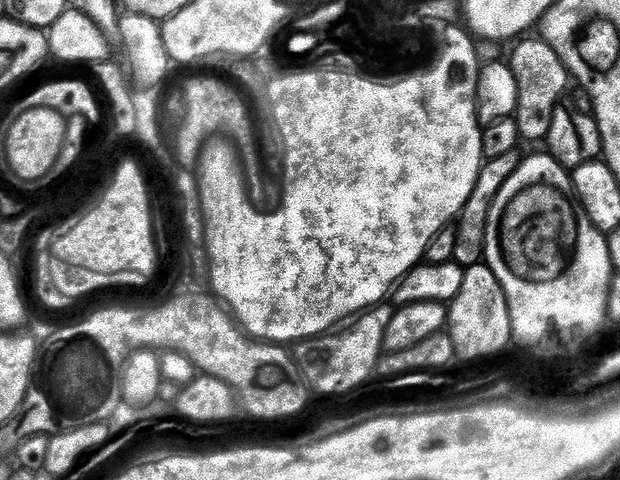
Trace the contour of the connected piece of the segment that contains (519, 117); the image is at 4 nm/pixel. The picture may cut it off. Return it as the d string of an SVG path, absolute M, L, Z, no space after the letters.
M521 39L515 45L517 48L513 50L510 57L512 73L518 82L518 106L514 119L525 141L544 142L550 134L550 124L554 122L554 114L557 108L561 107L563 100L560 99L564 95L564 99L569 95L570 73L568 67L562 62L562 58L558 58L556 51L548 44L547 39L528 39Z

